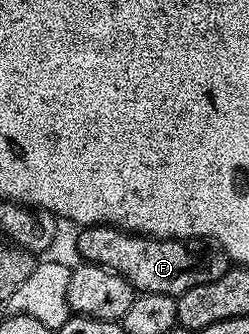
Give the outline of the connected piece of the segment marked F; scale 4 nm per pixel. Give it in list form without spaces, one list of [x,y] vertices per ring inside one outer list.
[[[88,225],[77,230],[78,253],[88,265],[99,265],[119,273],[138,293],[152,295],[180,296],[188,287],[196,287],[205,281],[220,279],[232,268],[232,262],[225,252],[210,253],[206,257],[206,269],[184,241],[167,241],[165,237],[147,237],[118,229],[115,225]]]

